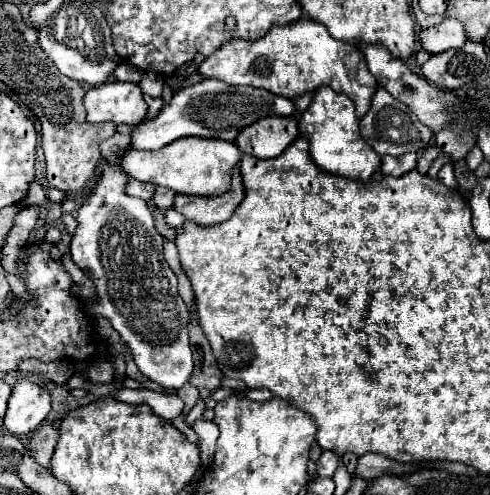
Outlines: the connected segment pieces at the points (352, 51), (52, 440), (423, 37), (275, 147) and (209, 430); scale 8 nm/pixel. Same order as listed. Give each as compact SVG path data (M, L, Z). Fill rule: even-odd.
M303 18L291 26L275 26L265 38L255 42L231 40L205 58L205 62L199 66L199 72L207 78L217 78L227 84L265 88L291 100L301 94L315 92L319 86L331 86L335 92L351 98L357 118L367 114L371 96L377 88L377 80L367 70L361 50L353 44L335 40L323 24L311 18Z
M43 424L43 428L37 428L31 434L31 440L29 440L31 454L47 470L49 470L49 460L53 456L53 448L57 440L59 440L59 432L51 424Z
M445 18L439 26L421 30L419 34L419 44L429 54L439 54L443 50L461 48L465 40L467 38L463 32L463 24L459 20L449 20L449 18Z
M267 116L267 120L257 120L251 128L243 128L235 144L245 154L269 160L279 156L297 136L297 116Z
M195 420L193 426L191 426L197 436L199 436L199 448L201 448L201 462L203 466L209 466L211 464L211 458L215 454L215 444L217 444L217 438L219 438L219 428L215 422L209 422L209 420Z

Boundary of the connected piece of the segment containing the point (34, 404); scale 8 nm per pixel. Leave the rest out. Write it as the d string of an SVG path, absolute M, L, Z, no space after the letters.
M21 378L15 382L9 398L5 428L15 436L29 434L45 420L49 410L51 398L47 390L27 378Z

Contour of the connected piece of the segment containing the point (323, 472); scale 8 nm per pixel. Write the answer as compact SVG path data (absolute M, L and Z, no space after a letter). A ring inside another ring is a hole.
M323 450L323 454L321 454L319 460L317 460L317 476L331 478L333 472L337 470L337 466L339 466L339 456L337 456L335 452Z

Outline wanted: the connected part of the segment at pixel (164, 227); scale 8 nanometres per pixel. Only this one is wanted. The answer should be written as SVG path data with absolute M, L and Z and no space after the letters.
M155 208L155 210L153 210L153 218L155 218L155 228L157 228L157 232L159 232L163 238L167 238L167 240L175 240L177 230L171 228L171 226L165 222L165 212L163 212L161 208Z

